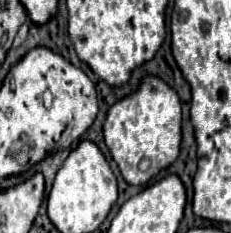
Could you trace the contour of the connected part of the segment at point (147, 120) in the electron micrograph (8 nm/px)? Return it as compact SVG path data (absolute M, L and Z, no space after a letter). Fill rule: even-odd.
M146 75L134 93L108 109L104 141L126 183L144 185L178 157L182 141L181 117L181 101L176 91L154 75Z

